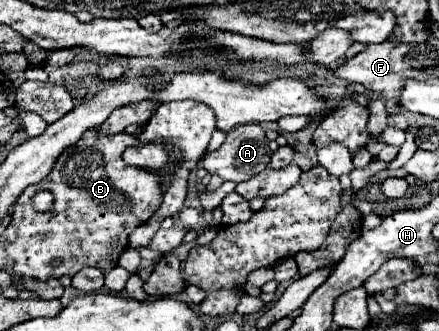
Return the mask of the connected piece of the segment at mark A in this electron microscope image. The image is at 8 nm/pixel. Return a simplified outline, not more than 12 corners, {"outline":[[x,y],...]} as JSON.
{"outline":[[262,126],[226,134],[200,166],[224,180],[244,182],[270,164]]}

